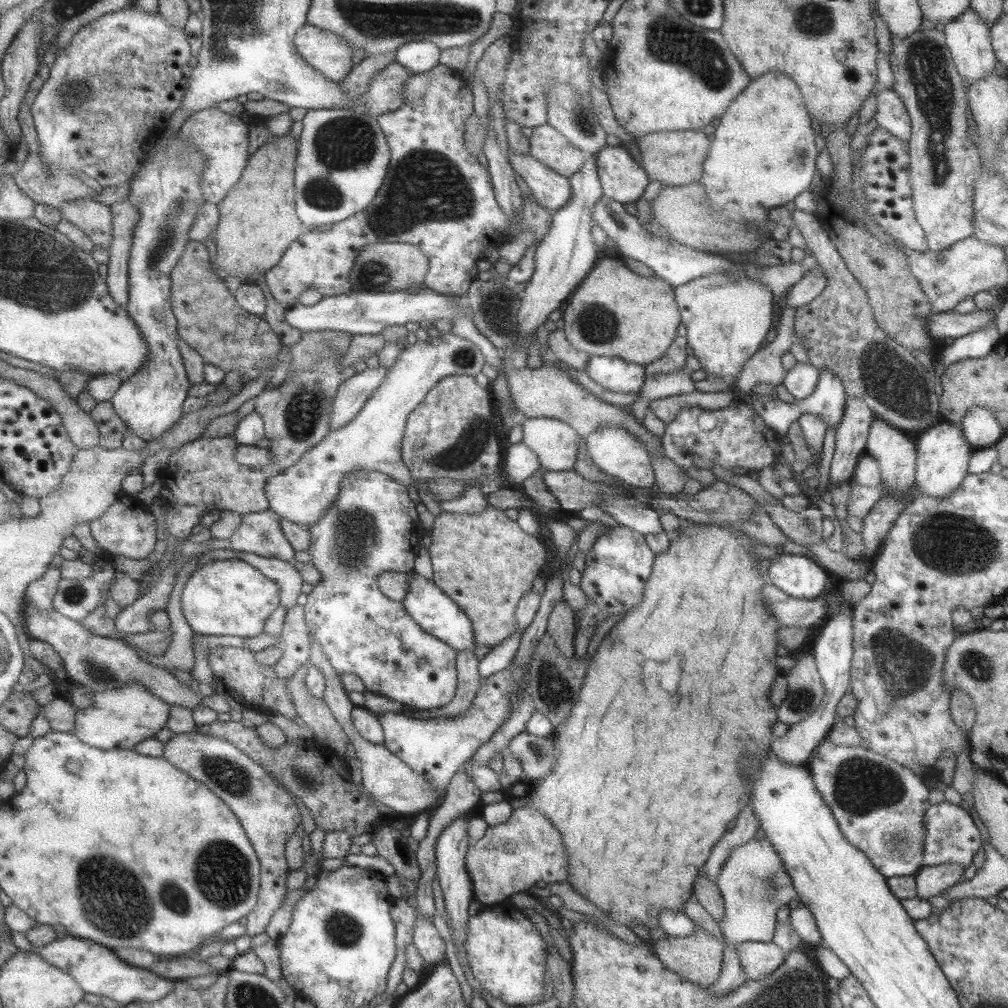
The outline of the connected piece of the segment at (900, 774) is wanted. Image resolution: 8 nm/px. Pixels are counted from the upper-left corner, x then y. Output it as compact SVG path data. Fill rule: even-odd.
M823 740L811 752L807 768L815 790L823 802L831 809L833 818L837 821L843 839L859 849L871 861L871 864L885 878L890 876L915 875L922 866L923 858L923 828L924 812L929 808L927 801L928 788L923 780L915 777L909 769L884 758L871 750L860 746L829 743Z

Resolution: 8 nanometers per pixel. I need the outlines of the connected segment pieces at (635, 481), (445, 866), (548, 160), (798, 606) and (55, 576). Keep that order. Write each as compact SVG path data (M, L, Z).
M602 426L590 432L583 438L591 457L593 469L603 471L606 475L615 477L625 485L649 488L655 483L651 458L642 440L629 432L625 427Z
M469 810L463 814L455 817L443 830L442 834L439 834L436 845L434 846L435 851L435 862L436 862L436 878L442 892L443 902L445 910L451 918L451 928L453 928L452 940L457 940L457 944L464 947L464 936L466 935L466 920L467 920L467 906L469 902L474 898L472 891L472 884L465 868L465 855L469 842L468 836L465 832L467 829L468 820L477 815L476 811Z
M547 123L532 127L528 153L557 174L570 177L584 163L586 154L573 146L560 132Z
M766 581L762 586L762 599L771 614L778 620L780 627L810 627L817 625L828 617L827 596L805 600L791 598L782 590Z
M59 561L51 563L47 572L29 585L27 590L28 600L33 601L43 611L55 610L53 599L62 579Z

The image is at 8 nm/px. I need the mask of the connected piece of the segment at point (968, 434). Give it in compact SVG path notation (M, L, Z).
M978 406L968 410L958 424L965 440L975 449L993 446L1006 432L990 410Z

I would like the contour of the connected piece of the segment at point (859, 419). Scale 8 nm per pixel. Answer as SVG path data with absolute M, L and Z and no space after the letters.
M846 396L838 425L834 426L834 453L832 454L828 472L829 487L851 480L858 458L865 452L868 430L874 417L874 412L864 400L859 397Z

